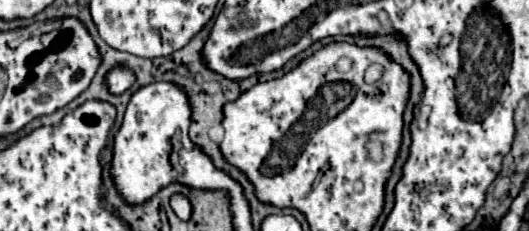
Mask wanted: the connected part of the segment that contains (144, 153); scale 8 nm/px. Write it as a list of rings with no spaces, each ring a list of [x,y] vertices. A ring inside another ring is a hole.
[[[152,82],[148,84],[148,92],[142,92],[142,98],[132,98],[132,108],[126,110],[122,128],[114,136],[114,158],[110,170],[122,198],[128,204],[144,202],[146,198],[154,196],[160,188],[164,188],[178,176],[174,168],[168,168],[170,154],[174,150],[172,140],[174,138],[188,140],[186,128],[190,126],[190,116],[192,112],[190,112],[190,102],[186,100],[186,92],[182,92],[182,88],[172,82]],[[156,146],[160,148],[160,154],[154,154]]]

